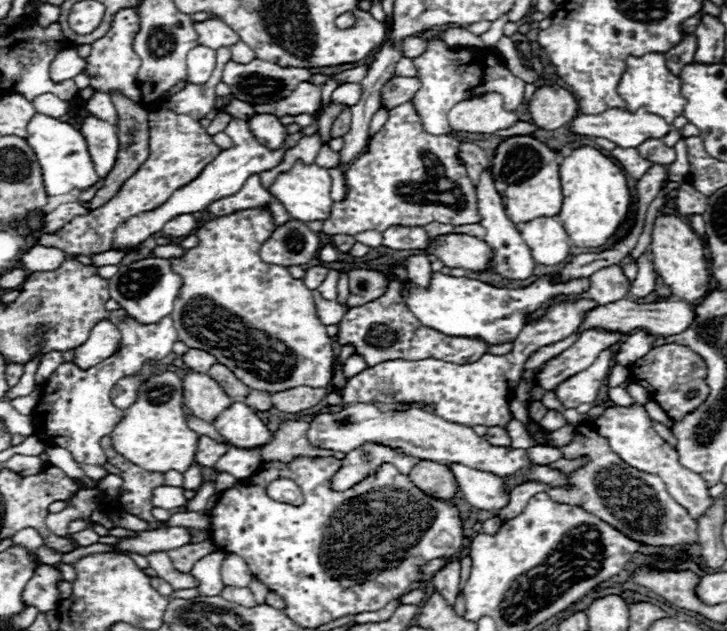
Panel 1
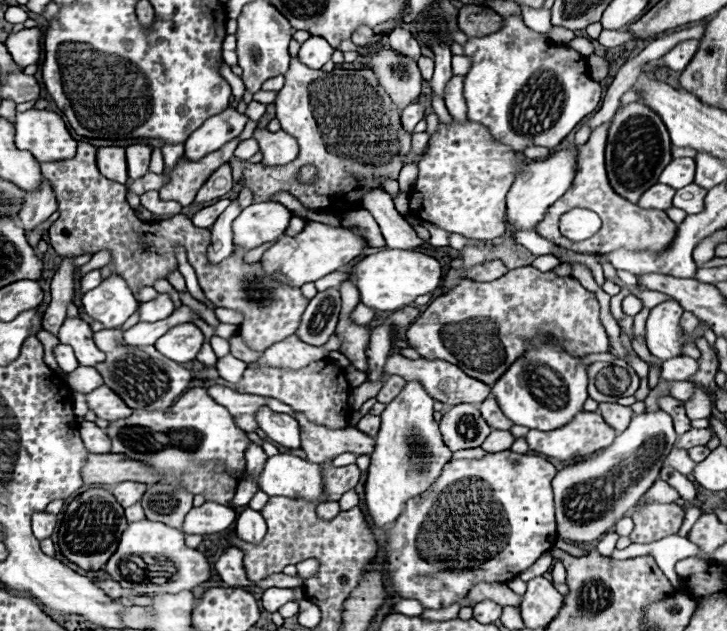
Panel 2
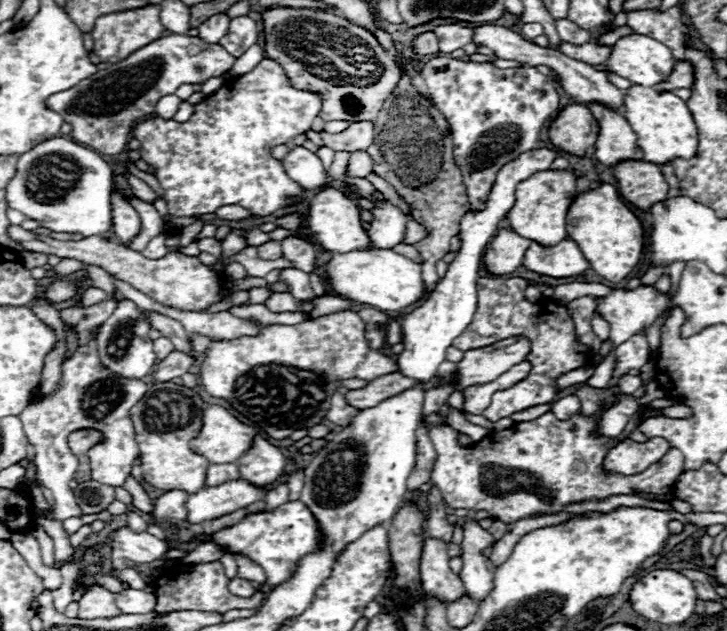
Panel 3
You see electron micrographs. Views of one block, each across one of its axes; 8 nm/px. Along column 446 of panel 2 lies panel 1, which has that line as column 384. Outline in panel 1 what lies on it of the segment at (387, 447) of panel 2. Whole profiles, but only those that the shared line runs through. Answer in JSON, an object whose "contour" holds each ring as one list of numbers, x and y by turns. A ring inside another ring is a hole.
{"contour":[[366,444,364,448,352,450,350,454,346,454,342,462,344,462,342,470,332,480,332,488,336,490,352,488,352,484,364,480,370,472,374,472,384,462,396,464,396,468,402,474,408,474,418,464,414,456,400,456,398,452,392,452,390,448,380,448,378,444]]}

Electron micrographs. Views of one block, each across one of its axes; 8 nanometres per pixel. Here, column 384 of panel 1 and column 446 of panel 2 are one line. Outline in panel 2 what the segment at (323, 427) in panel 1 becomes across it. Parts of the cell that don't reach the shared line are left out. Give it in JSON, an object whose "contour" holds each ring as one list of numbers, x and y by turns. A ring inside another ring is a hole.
{"contour":[[456,404,448,412,444,412,440,420,440,432,444,444,452,452,456,452,480,446,492,432,492,428,480,416,476,404]]}

